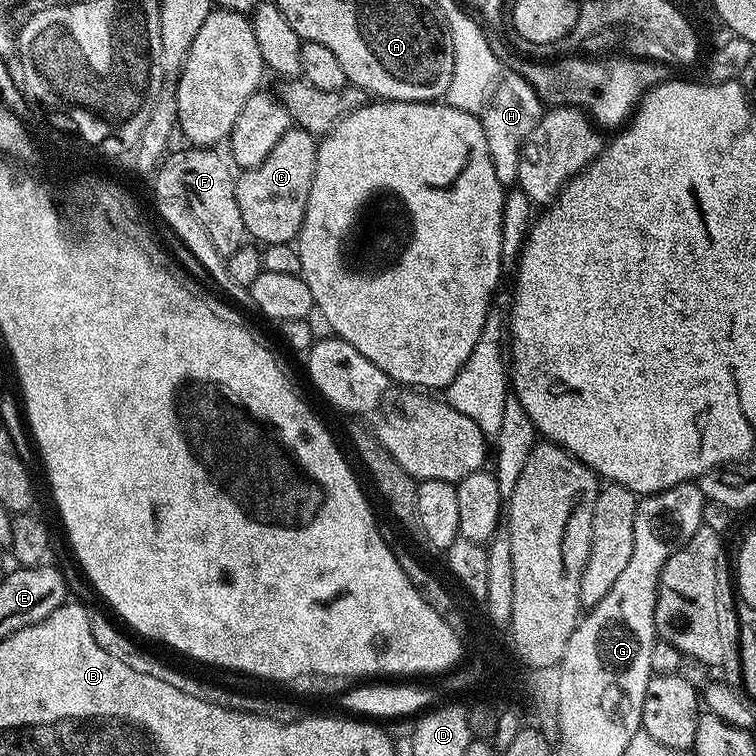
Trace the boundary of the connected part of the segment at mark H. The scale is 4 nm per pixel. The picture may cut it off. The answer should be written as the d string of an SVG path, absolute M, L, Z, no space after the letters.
M507 73L501 77L480 117L483 122L483 134L486 135L487 149L491 162L494 163L495 178L505 188L516 184L521 146L541 120L543 113L543 103L524 78L516 73Z

